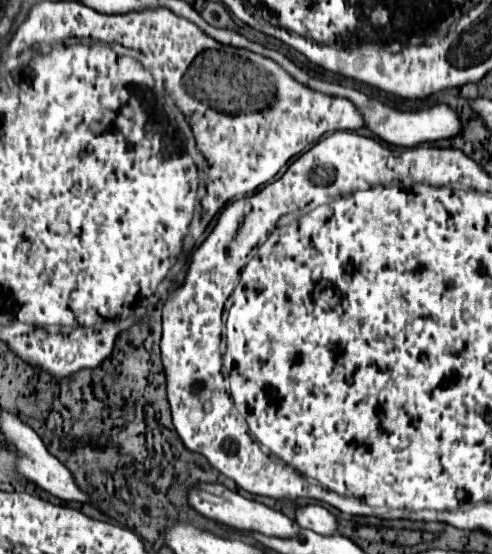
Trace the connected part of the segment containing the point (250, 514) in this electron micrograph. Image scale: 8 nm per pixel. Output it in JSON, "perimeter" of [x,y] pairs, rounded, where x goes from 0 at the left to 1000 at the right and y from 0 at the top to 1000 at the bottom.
{"perimeter":[[[407,874],[398,881],[386,884],[386,913],[394,921],[402,921],[407,928],[435,935],[451,946],[476,949],[484,957],[504,957],[504,960],[528,960],[537,968],[557,968],[557,971],[614,971],[614,953],[585,931],[577,931],[573,924],[561,924],[528,906],[504,903],[496,895],[488,895],[484,888],[472,888],[463,881],[455,881],[451,874]]]}

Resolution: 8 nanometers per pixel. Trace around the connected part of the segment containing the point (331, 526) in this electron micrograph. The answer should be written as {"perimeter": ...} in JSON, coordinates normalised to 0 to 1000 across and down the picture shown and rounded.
{"perimeter":[[[646,910],[606,917],[602,942],[614,953],[626,953],[626,957],[634,957],[642,964],[654,964],[654,968],[679,968],[687,960],[683,931],[671,928],[659,913],[646,913]]]}

